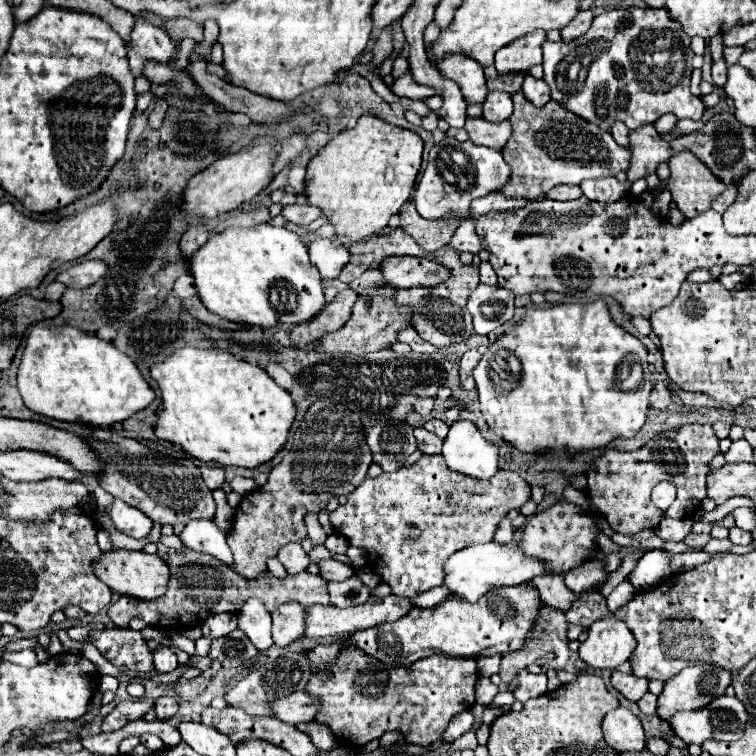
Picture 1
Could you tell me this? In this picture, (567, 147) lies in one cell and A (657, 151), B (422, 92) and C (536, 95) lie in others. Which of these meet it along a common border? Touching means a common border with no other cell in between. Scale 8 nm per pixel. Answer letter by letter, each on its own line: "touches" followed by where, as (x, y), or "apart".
A: touches (630, 156)
B: apart
C: touches (532, 102)

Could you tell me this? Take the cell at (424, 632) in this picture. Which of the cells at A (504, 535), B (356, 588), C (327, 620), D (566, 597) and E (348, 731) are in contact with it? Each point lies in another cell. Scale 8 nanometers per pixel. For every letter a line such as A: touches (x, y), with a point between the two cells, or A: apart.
A: apart
B: apart
C: touches (384, 622)
D: touches (536, 591)
E: touches (408, 664)

